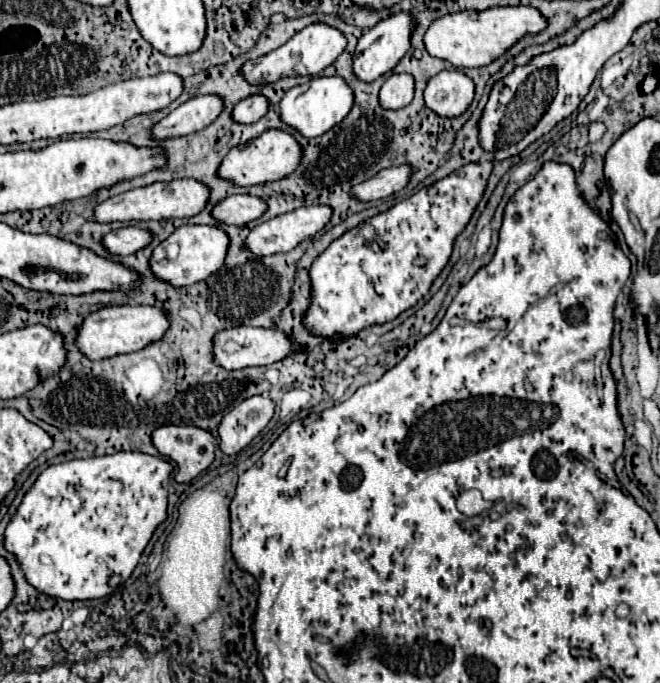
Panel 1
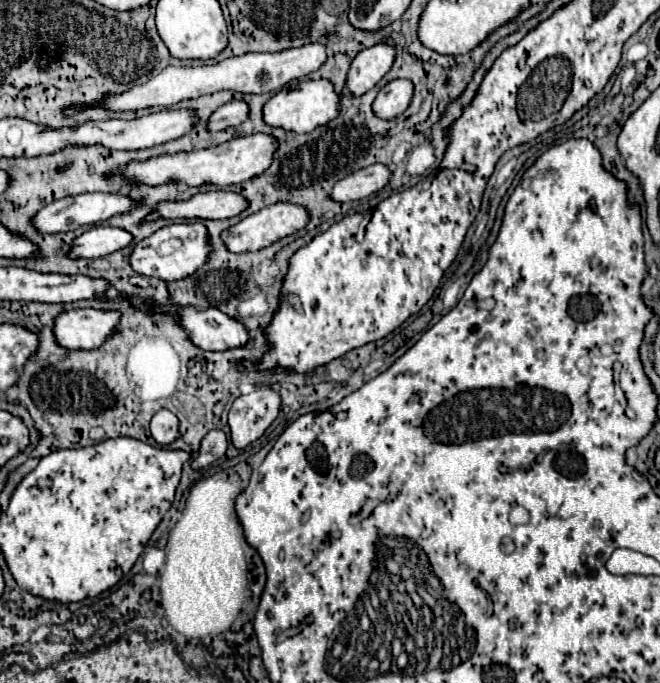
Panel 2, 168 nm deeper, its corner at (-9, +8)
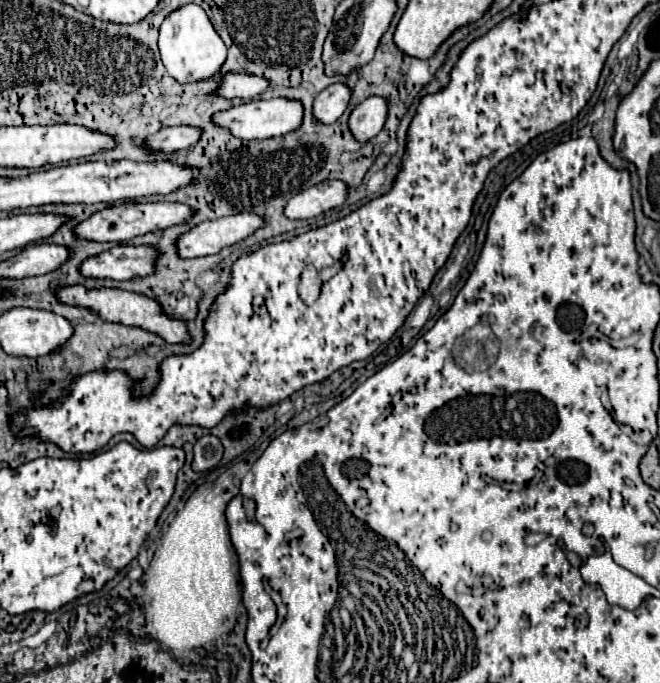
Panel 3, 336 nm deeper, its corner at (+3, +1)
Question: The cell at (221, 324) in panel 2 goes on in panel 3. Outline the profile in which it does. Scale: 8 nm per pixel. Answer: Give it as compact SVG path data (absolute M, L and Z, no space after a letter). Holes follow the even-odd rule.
M72 285L72 287L58 289L58 297L60 297L60 301L68 301L68 305L78 305L78 307L92 309L104 321L144 327L144 329L164 337L168 343L182 343L182 341L188 343L190 341L186 323L180 321L180 319L172 319L166 313L160 313L160 305L156 305L156 301L152 301L144 295L128 293L128 291L122 291L122 289L84 289L84 285Z

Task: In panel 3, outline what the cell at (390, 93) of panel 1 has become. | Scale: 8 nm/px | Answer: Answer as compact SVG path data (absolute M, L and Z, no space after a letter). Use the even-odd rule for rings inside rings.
M368 97L350 113L348 127L352 137L360 143L370 141L382 131L386 123L386 115L388 115L386 101L382 97Z

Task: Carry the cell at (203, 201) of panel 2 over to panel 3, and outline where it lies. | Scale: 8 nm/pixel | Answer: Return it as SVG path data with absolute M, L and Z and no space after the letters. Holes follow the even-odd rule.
M122 203L116 207L106 207L102 211L92 213L86 221L78 223L74 227L74 233L78 239L88 239L88 241L98 241L98 243L122 243L132 237L150 233L150 231L162 231L172 225L180 225L192 217L192 209L182 203Z

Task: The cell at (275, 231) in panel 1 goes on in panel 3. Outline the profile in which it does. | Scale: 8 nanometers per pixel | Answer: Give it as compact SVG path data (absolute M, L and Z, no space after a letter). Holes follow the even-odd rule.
M238 213L230 217L210 219L192 227L188 233L180 235L174 245L178 255L184 259L214 255L222 247L242 241L244 237L254 233L260 225L264 223L260 221L260 217L252 213Z

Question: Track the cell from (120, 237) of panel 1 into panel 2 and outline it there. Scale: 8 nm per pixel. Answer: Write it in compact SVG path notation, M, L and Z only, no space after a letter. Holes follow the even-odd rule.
M94 226L74 240L70 258L100 258L130 246L134 236L124 228Z

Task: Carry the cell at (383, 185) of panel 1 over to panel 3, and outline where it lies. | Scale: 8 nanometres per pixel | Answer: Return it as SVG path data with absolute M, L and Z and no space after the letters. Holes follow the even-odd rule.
M322 181L320 185L296 193L284 205L284 215L288 219L310 219L312 215L340 207L346 201L346 193L348 185L344 185L344 181Z

